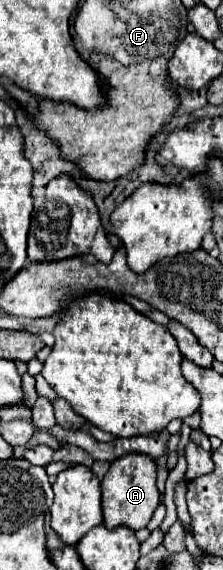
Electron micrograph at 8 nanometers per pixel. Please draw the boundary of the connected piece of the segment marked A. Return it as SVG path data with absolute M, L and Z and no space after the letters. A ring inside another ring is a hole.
M124 455L116 459L108 473L102 479L102 511L104 511L104 525L108 529L116 529L120 525L138 531L144 529L154 509L160 503L160 491L156 487L156 463L148 455Z

